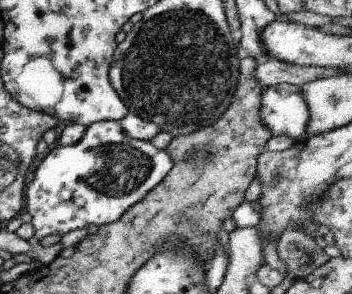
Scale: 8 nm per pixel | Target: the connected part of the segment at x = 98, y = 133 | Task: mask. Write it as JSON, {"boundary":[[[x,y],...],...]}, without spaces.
{"boundary":[[[103,120],[88,125],[75,145],[51,148],[35,167],[31,181],[25,184],[25,211],[31,217],[34,237],[39,241],[47,235],[65,235],[67,231],[83,229],[87,225],[99,227],[117,221],[165,177],[171,166],[171,158],[165,150],[155,148],[149,141],[129,137],[119,121]]]}

